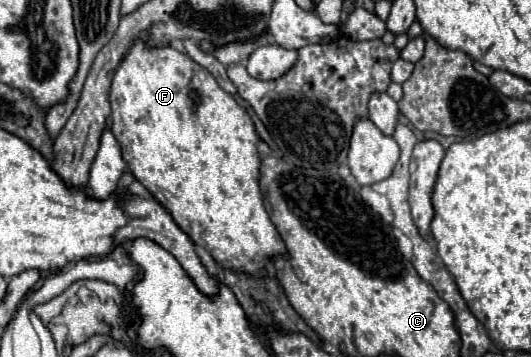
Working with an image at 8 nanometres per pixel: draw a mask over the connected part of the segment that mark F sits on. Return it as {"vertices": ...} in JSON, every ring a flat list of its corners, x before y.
{"vertices":[[135,40,135,48,131,48,131,52,127,52,127,56,119,62,119,68,113,72,109,102,111,102,111,132,117,138,117,142,121,144,121,152,123,152,123,160,127,162,127,168,153,194,153,198,159,200,159,204,173,216,177,226,197,246,203,246,215,258,215,262,219,262,221,266,225,266,229,270,235,270,235,272,259,274,259,272,263,272,263,264,267,260,271,260,275,254,287,256,285,244,283,244,279,232,273,230,273,222,269,220,269,214,265,212,261,190,259,190,259,164,261,164,261,160,259,160,259,152,257,152,259,138,255,134,255,126,253,126,249,114,235,102,235,98,231,94,227,94,223,88,219,88,219,84,215,82,215,78,211,76,211,72,207,68,203,68,201,64,191,60,185,52,175,50,171,46,143,48,143,44,139,44,139,40]]}

